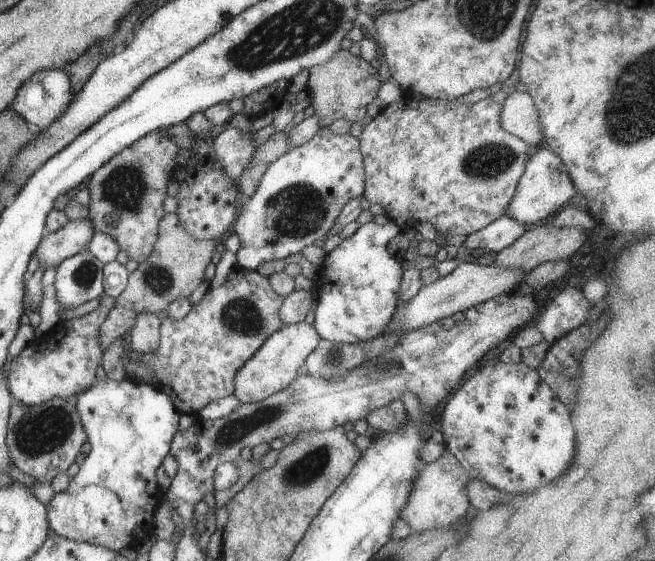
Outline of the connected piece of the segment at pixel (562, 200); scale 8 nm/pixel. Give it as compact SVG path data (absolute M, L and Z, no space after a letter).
M541 145L531 152L506 214L520 222L524 227L531 224L534 226L543 224L562 210L566 202L575 194L577 194L576 188L572 185L560 158L553 154L551 149Z

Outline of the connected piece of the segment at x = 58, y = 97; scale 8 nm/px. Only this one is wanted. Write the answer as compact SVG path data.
M40 70L17 91L9 108L14 109L25 121L45 130L66 111L73 96L65 71Z

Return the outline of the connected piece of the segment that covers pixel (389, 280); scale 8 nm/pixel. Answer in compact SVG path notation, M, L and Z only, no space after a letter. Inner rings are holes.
M371 221L327 254L317 279L313 280L318 304L313 326L321 339L357 344L383 336L383 329L398 306L403 280L401 259L390 254L387 245L401 232L400 225L394 221L380 225Z

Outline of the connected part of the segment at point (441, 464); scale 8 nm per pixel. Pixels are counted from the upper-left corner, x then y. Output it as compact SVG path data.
M446 449L433 462L423 464L411 485L411 493L400 510L399 519L410 529L411 533L444 528L454 524L470 508L467 496L469 476L457 459Z

